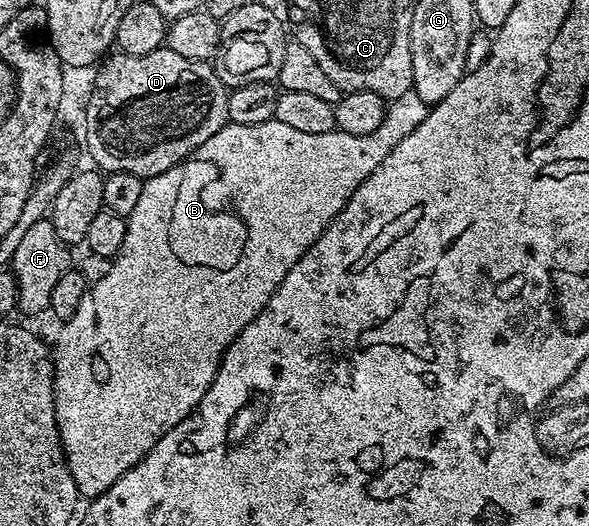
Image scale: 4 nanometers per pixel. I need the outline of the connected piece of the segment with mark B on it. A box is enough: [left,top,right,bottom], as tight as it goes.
[56,92,428,496]

